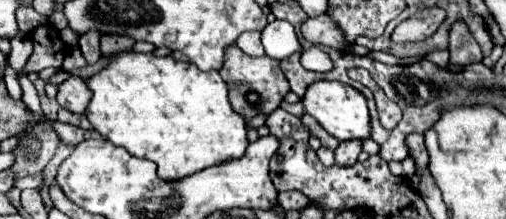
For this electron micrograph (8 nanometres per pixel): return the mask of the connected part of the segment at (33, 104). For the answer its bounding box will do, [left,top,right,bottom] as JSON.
[19,76,43,115]

